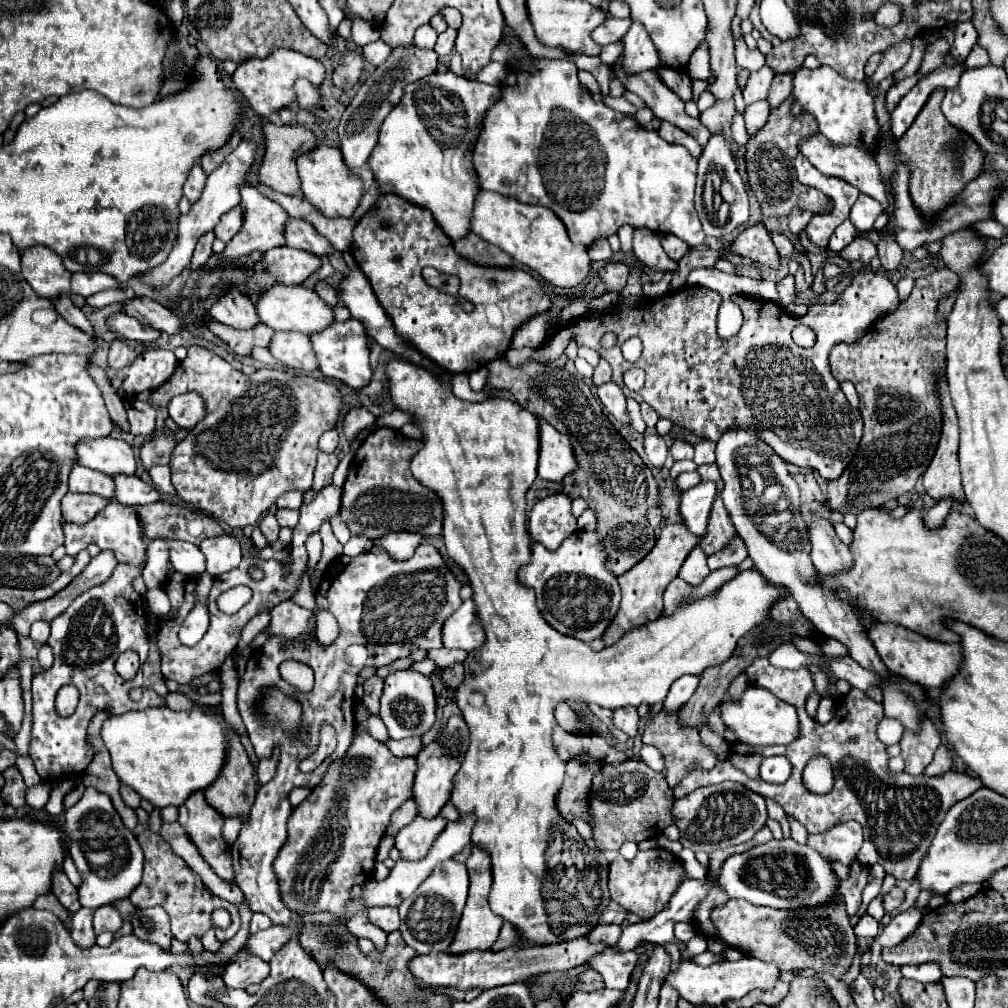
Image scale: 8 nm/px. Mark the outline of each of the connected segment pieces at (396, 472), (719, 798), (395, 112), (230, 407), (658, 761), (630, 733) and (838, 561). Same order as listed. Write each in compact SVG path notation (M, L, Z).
M378 428L364 440L342 488L344 522L352 534L364 534L374 540L388 532L416 532L422 536L436 536L442 532L442 502L438 502L432 490L418 484L408 468L418 448L418 440L406 438L394 428Z
M720 782L698 788L682 800L674 802L672 810L676 826L680 828L680 842L692 852L706 852L748 842L766 824L766 800L738 782Z
M434 72L418 82L412 82L404 88L402 100L392 108L386 120L380 126L378 144L372 150L368 164L378 186L394 186L394 192L408 202L414 202L422 208L428 208L434 214L434 220L452 240L458 240L466 230L470 230L470 214L474 206L474 196L478 190L476 178L464 168L464 154L476 142L480 126L490 104L498 102L502 96L500 86L490 86L482 82L470 82L454 72Z
M190 346L186 362L178 362L174 374L160 388L152 390L150 404L167 407L174 396L192 390L202 394L206 402L206 416L182 442L176 444L170 458L172 484L184 502L230 528L244 528L248 524L256 524L284 492L310 490L318 438L336 426L344 404L342 394L334 384L314 376L294 374L284 368L260 368L246 376L212 350Z
M644 744L642 750L640 750L640 756L642 756L642 760L644 760L652 770L658 770L658 772L664 770L664 758L662 758L662 754L658 752L658 748Z
M626 706L626 708L616 708L612 714L612 722L616 728L620 728L628 738L634 738L638 734L638 726L640 726L640 718L634 706Z
M812 514L806 532L812 546L810 558L820 574L834 574L850 566L850 550L846 544L840 542L834 532L834 526L826 518Z

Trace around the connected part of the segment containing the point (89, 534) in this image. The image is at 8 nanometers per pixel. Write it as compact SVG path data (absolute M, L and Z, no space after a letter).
M112 500L104 510L100 510L90 522L86 524L72 524L64 522L64 548L68 556L76 556L80 550L84 550L88 544L98 544L100 550L114 550L118 562L128 562L128 564L142 564L146 560L146 546L142 544L142 528L136 518L136 512L130 506L124 506L116 500Z

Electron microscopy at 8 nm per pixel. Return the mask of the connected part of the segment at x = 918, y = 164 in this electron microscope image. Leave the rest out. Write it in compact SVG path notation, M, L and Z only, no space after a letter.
M936 88L930 94L924 108L920 110L920 114L916 116L914 124L906 130L906 134L902 138L898 138L900 154L912 162L910 194L912 194L914 204L918 206L918 210L922 210L924 216L926 214L934 216L944 206L948 206L956 198L956 194L960 194L964 190L964 186L968 182L978 178L978 174L982 172L982 166L984 166L984 152L978 146L978 142L970 134L958 130L944 118L944 114L940 110L940 102L942 102L944 94L946 94L946 90Z

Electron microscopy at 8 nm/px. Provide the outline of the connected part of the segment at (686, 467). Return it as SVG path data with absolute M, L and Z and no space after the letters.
M680 460L680 462L674 462L674 466L670 468L670 476L672 476L672 480L676 480L678 474L692 472L692 470L696 470L696 464L692 460Z

